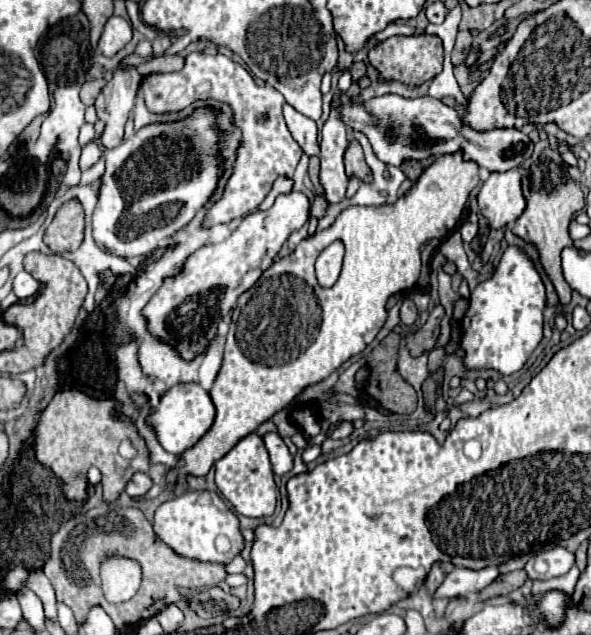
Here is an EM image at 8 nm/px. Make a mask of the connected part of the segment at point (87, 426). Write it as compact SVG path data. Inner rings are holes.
M61 390L53 396L53 400L49 402L49 406L43 410L41 420L39 420L39 438L35 438L35 456L37 460L51 468L63 482L65 482L65 496L69 500L83 500L87 496L87 470L89 466L97 466L103 474L103 488L107 490L107 502L113 502L119 498L119 494L123 492L123 486L127 484L127 478L131 478L131 474L135 472L147 472L149 470L149 452L147 446L143 442L143 438L129 428L129 420L121 418L121 416L113 416L111 410L115 410L117 404L113 400L95 400L89 398L87 394L79 392L79 390ZM125 422L129 428L129 440L137 450L137 456L131 460L125 460L119 456L119 444L121 440L125 440Z

